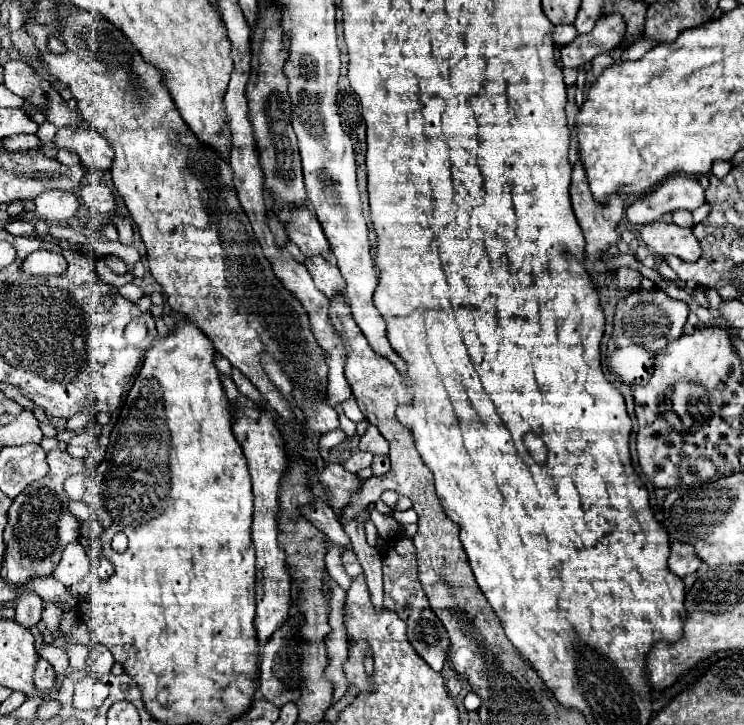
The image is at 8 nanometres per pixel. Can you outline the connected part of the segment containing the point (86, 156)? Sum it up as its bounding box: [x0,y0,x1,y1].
[54,123,114,171]

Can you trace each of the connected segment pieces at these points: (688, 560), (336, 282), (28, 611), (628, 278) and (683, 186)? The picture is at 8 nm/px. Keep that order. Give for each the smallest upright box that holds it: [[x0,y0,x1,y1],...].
[[668,541,702,577],[306,257,344,299],[16,593,42,629],[616,267,642,295],[626,175,704,225]]

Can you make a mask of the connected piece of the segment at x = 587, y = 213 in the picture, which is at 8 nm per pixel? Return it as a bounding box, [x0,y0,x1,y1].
[570,159,624,255]

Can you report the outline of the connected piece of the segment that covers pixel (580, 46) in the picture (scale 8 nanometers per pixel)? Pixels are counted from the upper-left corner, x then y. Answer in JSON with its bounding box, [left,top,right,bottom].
[560,11,626,67]

